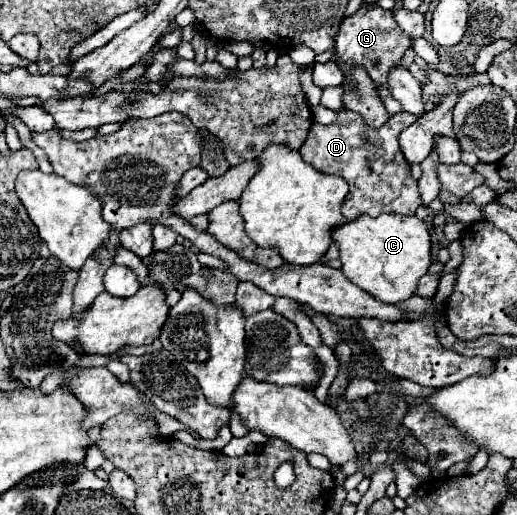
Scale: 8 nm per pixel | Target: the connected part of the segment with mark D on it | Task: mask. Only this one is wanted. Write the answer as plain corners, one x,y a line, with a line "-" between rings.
350,109
336,111
338,119
332,125
312,123
308,129
308,137
300,147
300,155
308,161
314,169
322,173
340,175
348,181
350,191
346,201
342,203
342,215
346,221
356,219
358,215
380,215
380,213
400,213
400,215
414,215
416,207
420,205
420,193
416,187
416,179
410,173
408,161
398,147
398,135
402,129
412,125
418,117
410,113
394,113
390,121
386,121
380,129
372,129
364,123
358,113

